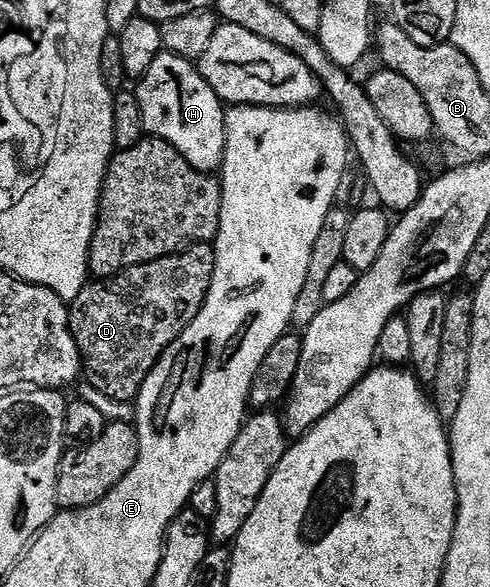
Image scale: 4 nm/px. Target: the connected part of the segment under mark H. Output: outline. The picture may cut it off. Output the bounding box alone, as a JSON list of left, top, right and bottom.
[135,51,226,173]

